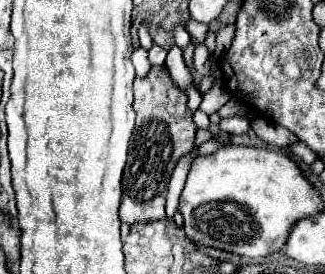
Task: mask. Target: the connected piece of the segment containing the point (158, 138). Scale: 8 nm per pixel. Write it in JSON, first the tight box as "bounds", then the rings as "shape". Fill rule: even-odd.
{"bounds":[120,67,196,225],"shape":[[[150,67],[146,77],[134,81],[134,111],[136,127],[130,139],[130,155],[124,167],[122,179],[122,205],[120,221],[126,225],[152,223],[164,219],[164,205],[168,193],[168,181],[178,159],[194,149],[196,123],[192,121],[192,111],[188,109],[186,95],[174,85],[168,69]]]}

